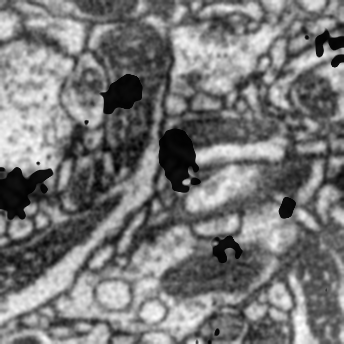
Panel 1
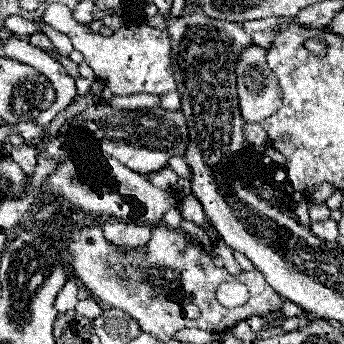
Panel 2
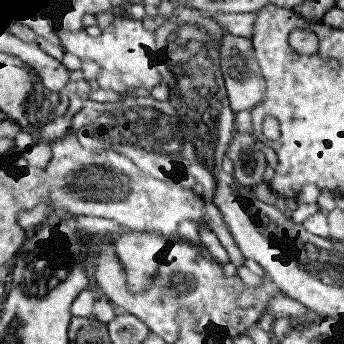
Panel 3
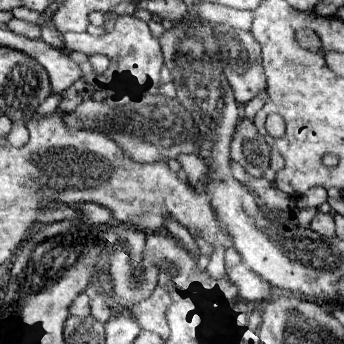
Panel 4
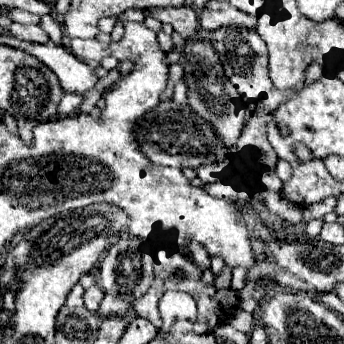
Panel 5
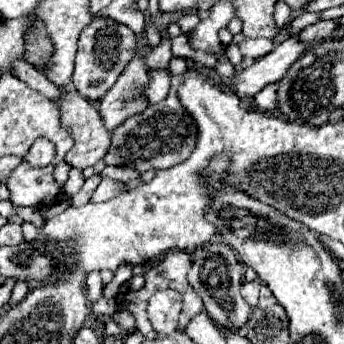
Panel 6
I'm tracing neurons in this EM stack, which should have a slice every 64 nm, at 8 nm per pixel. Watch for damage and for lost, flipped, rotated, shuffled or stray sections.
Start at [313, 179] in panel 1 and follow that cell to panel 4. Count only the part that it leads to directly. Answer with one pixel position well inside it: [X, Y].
[12, 82]

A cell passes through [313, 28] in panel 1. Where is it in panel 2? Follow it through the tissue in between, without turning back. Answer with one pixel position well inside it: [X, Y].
[19, 27]

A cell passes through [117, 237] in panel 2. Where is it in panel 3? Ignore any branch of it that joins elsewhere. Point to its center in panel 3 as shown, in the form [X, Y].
[140, 253]

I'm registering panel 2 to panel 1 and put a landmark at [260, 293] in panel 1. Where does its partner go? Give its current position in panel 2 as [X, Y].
[83, 293]

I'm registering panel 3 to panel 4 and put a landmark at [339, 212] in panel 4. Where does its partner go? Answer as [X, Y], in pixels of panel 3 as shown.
[334, 213]

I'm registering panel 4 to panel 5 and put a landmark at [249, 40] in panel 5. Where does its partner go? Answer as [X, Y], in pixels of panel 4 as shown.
[241, 33]

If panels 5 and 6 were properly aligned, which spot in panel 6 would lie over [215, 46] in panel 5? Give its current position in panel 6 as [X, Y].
[128, 46]

